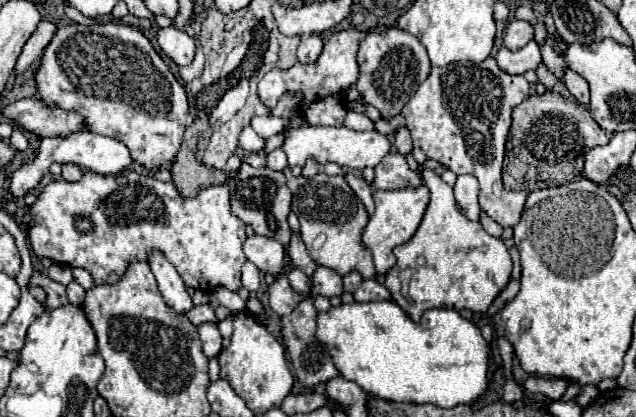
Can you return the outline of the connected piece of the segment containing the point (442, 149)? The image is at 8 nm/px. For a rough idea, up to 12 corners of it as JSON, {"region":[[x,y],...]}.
{"region":[[432,66],[402,108],[414,148],[476,176],[482,212],[518,224],[500,174],[524,76]]}

